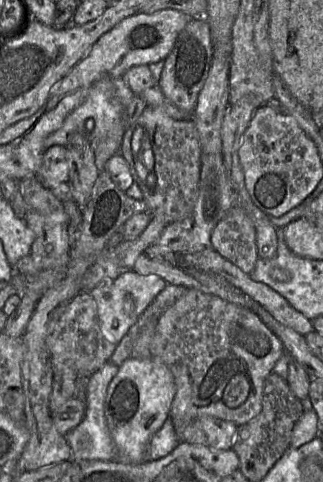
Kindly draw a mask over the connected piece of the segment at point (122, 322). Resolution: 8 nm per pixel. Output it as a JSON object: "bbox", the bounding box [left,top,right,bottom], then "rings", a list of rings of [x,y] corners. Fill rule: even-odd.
{"bbox":[89,269,167,345],"rings":[[[132,269],[116,278],[104,279],[89,292],[97,304],[97,314],[102,329],[115,345],[166,286],[167,282],[160,276],[142,275]]]}

